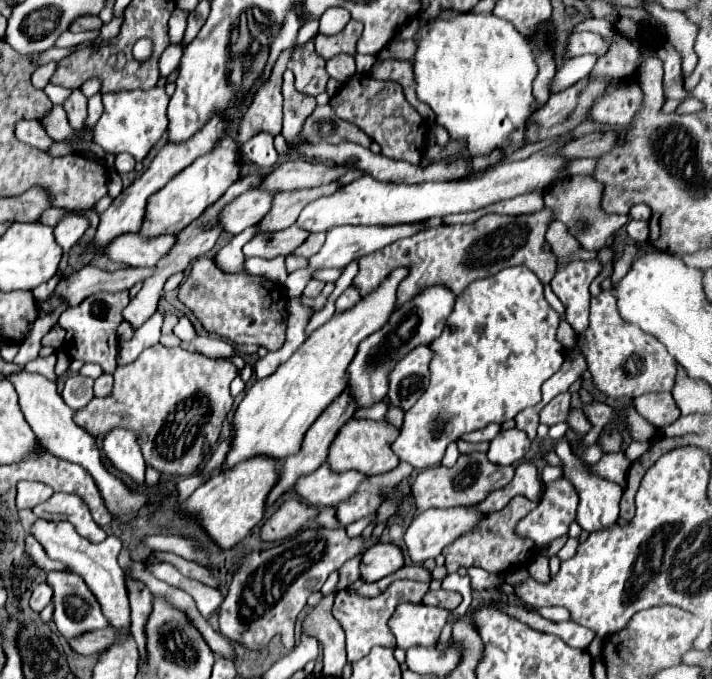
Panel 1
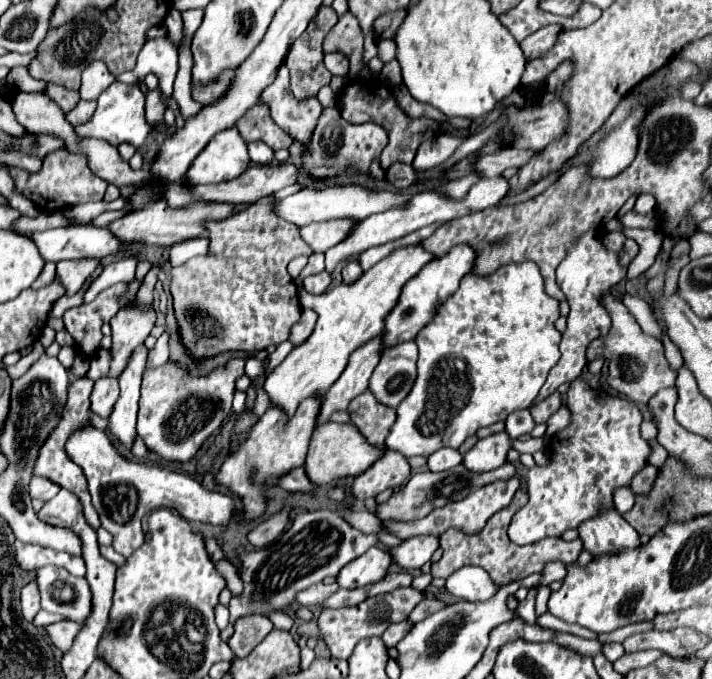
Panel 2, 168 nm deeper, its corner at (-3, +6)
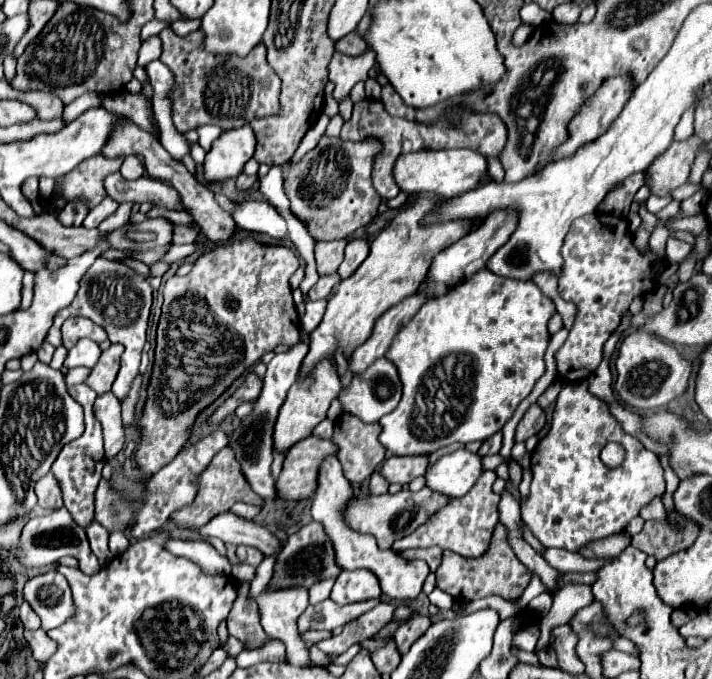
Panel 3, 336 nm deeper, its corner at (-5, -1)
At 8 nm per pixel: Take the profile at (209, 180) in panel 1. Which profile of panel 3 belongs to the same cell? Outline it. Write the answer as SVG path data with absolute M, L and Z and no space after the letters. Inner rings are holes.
M248 125L224 131L210 147L204 159L204 179L208 183L236 179L248 159L254 155L254 133Z

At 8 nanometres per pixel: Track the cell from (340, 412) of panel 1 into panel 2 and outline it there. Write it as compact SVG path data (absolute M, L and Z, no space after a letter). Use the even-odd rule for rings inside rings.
M384 334L368 340L362 348L356 348L352 352L346 370L342 372L342 376L334 382L334 386L324 396L318 424L328 422L332 412L346 410L346 404L350 404L350 400L354 396L362 394L366 390L366 384L368 384L368 380L380 360L380 354L382 354L382 336Z

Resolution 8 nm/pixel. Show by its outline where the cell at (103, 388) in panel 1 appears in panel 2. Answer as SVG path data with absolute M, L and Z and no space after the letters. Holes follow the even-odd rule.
M100 378L94 384L90 395L90 408L100 418L110 418L114 402L118 400L118 380L116 378Z

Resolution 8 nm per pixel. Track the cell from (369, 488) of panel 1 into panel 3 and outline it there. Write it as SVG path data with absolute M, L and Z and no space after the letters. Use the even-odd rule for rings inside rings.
M392 455L392 457L388 457L382 463L380 475L388 483L408 485L412 479L424 475L426 467L428 467L428 457L426 455L414 455L414 457L398 457L398 455Z

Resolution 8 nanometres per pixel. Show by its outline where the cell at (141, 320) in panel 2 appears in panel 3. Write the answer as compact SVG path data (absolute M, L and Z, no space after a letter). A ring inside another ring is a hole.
M112 343L100 357L100 361L96 363L96 367L92 369L86 385L90 385L98 395L110 391L118 371L120 371L120 355L124 353L124 347L120 347L120 343Z

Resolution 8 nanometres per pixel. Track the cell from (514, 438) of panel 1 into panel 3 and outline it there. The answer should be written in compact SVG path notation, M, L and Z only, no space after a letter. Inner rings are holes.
M460 449L440 457L434 467L426 471L426 485L448 497L462 497L476 485L482 473L482 457L468 449Z

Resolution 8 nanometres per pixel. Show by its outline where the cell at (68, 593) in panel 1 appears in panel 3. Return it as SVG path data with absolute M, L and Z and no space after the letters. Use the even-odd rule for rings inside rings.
M50 569L36 575L24 585L24 599L42 619L42 629L48 631L72 617L72 591L64 575Z

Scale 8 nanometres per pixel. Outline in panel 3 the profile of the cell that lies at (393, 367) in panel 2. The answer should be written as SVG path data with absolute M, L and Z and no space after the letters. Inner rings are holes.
M378 359L376 363L372 363L362 375L356 375L350 383L348 389L344 389L340 393L340 401L346 413L352 413L356 417L360 417L364 423L374 423L380 421L384 415L388 415L390 411L396 409L396 405L402 399L402 383L400 383L400 375L396 371L396 365L390 359Z

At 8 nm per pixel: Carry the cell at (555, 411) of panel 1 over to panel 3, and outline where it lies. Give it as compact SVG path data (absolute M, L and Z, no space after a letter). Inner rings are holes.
M538 403L530 405L530 409L524 413L522 421L518 423L516 441L526 441L528 437L536 435L544 425L546 425L546 411Z

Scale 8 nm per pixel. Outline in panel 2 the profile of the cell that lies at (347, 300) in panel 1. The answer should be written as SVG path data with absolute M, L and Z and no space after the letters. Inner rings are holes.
M356 258L354 260L348 260L346 266L342 268L342 280L344 280L344 284L350 284L350 282L358 280L360 274L362 274L362 268L360 268L360 264L358 264Z

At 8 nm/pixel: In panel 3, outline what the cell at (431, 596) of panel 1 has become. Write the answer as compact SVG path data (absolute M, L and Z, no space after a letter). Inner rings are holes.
M412 615L404 625L400 625L394 633L394 643L398 645L400 653L406 653L408 647L430 627L430 623L432 621L426 615Z

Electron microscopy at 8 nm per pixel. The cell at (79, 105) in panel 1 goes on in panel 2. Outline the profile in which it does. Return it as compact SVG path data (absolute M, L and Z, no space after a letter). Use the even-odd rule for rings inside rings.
M46 84L46 88L44 88L44 94L46 96L50 96L60 108L62 108L62 112L70 112L70 108L74 108L76 104L78 104L78 100L80 100L80 94L78 92L70 92L70 90L64 90L62 86L58 86L58 84Z

